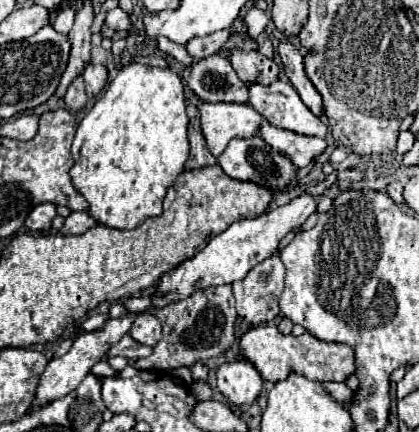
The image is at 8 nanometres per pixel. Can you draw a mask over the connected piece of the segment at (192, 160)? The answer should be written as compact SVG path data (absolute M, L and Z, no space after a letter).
M192 96L188 100L188 140L190 140L190 158L186 162L186 170L194 170L194 168L206 168L206 166L214 166L216 158L210 154L206 140L200 132L200 116L198 116L198 104L202 100L198 96Z

